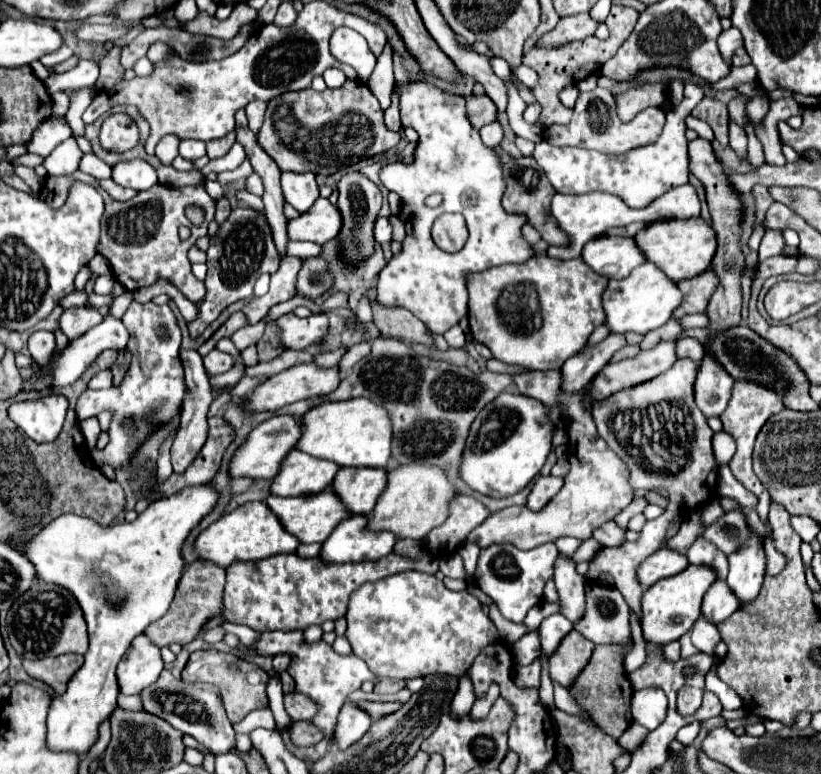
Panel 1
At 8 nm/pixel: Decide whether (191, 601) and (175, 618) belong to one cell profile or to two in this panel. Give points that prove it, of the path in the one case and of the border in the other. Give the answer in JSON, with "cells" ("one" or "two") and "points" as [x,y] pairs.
{"cells":"one","points":[[181,609]]}

